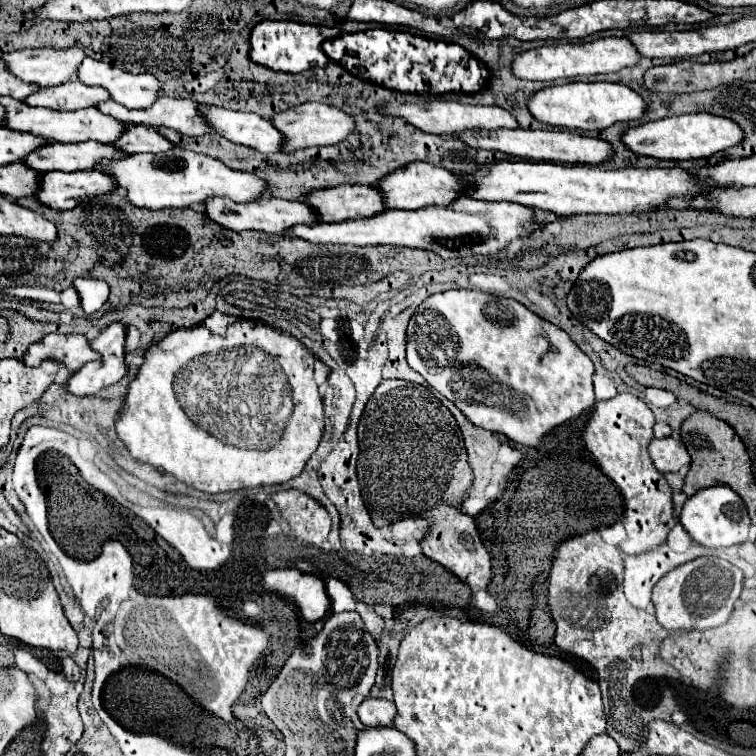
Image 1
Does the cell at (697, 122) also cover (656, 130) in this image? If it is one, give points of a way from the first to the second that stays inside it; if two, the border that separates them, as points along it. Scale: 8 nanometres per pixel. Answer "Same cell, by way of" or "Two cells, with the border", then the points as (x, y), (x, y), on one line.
Same cell, by way of (687, 134)

